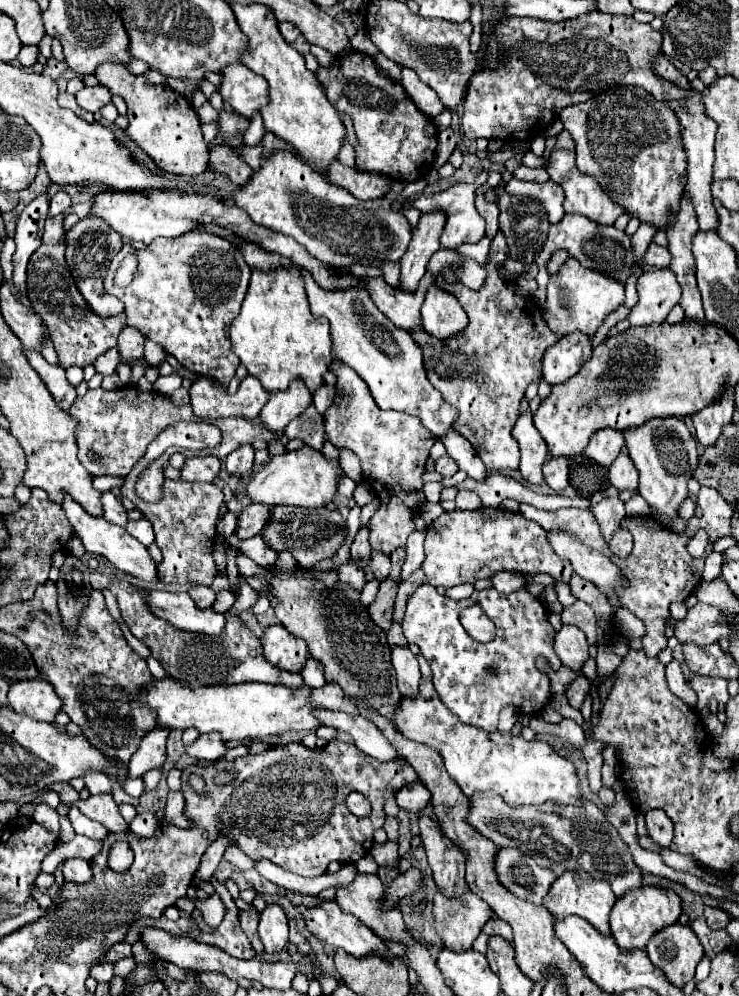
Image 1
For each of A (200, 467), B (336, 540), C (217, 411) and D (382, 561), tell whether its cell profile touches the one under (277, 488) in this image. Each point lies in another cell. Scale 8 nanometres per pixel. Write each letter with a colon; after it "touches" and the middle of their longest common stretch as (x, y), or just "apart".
A: apart
B: touches (295, 506)
C: apart
D: apart

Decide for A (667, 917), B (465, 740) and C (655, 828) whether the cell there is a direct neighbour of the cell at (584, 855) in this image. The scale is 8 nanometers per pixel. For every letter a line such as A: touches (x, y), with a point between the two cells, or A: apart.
A: touches (630, 889)
B: touches (526, 804)
C: apart

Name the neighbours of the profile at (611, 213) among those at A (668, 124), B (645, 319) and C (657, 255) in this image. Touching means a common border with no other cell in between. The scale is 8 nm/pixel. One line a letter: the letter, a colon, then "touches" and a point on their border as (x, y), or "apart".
A: touches (597, 182)
B: apart
C: apart

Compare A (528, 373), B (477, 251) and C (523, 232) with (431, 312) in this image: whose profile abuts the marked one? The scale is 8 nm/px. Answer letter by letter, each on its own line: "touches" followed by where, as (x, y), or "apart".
A: touches (462, 309)
B: apart
C: apart

